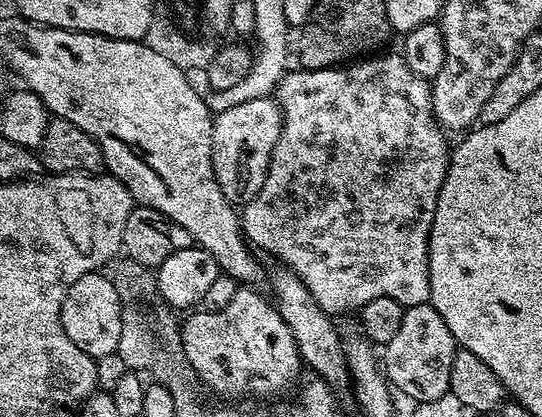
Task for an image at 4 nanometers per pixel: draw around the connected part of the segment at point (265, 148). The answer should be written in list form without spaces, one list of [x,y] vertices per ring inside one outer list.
[[[272,96],[251,99],[240,103],[237,107],[216,114],[213,118],[213,170],[215,179],[223,191],[223,195],[234,207],[243,207],[263,187],[263,179],[267,175],[269,160],[273,154],[275,143],[281,137],[281,108]]]

